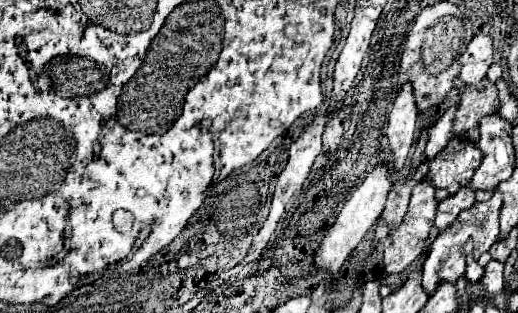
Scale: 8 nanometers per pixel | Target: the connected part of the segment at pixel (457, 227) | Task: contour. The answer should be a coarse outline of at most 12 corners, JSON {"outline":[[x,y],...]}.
{"outline":[[502,193],[462,211],[440,233],[424,259],[426,293],[456,283],[466,263],[462,245],[474,239],[474,257],[500,233]]}

